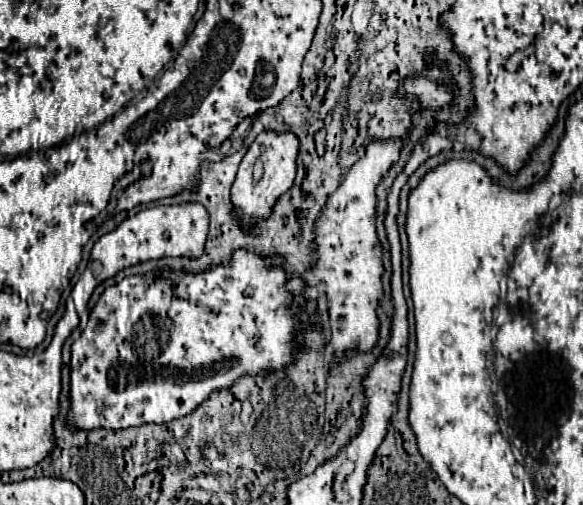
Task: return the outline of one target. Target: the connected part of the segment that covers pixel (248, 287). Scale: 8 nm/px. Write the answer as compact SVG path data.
M235 250L231 256L229 266L219 266L215 270L209 270L205 274L173 274L173 272L157 272L147 276L131 276L123 282L107 288L95 308L91 310L87 328L83 330L81 338L73 342L71 348L71 390L69 390L69 412L67 412L67 424L69 428L91 432L95 428L109 428L109 430L123 430L131 426L141 426L147 422L163 424L171 422L173 418L181 418L189 414L195 406L199 406L213 390L227 388L235 382L235 378L243 374L265 374L267 368L283 368L291 362L293 356L293 330L297 326L295 316L289 308L289 296L283 290L285 272L281 268L267 268L263 258L251 256L245 250Z

